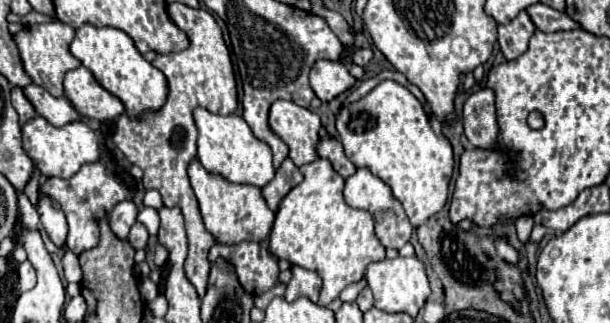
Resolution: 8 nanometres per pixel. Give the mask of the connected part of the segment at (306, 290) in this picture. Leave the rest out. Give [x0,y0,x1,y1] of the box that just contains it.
[285,266,321,304]

